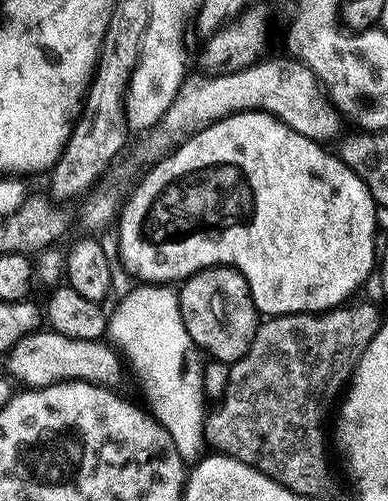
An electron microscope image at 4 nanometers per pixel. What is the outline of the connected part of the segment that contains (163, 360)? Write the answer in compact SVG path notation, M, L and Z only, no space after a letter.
M136 286L133 292L128 292L116 304L116 309L111 309L108 318L107 339L112 347L118 350L128 364L144 379L144 390L153 408L150 412L153 417L174 438L174 446L178 446L178 454L185 462L195 462L200 459L205 451L204 419L204 376L200 373L199 360L201 353L192 343L190 334L182 322L180 297L177 289L172 286Z

